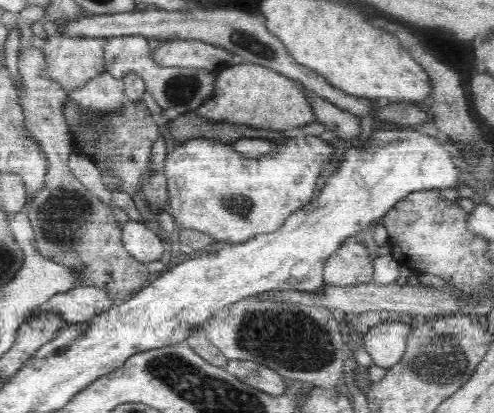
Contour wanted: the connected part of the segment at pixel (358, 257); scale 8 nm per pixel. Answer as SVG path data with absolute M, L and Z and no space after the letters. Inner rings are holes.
M361 237L347 238L325 262L325 281L330 286L358 286L359 283L370 283L373 260L369 254Z

